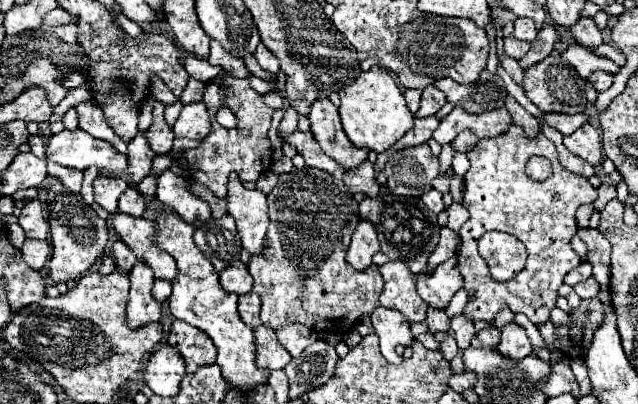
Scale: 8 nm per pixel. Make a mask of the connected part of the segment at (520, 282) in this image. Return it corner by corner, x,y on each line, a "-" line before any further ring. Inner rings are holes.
511,125
507,133
499,137
481,139
467,157
471,167
463,177
463,205
471,217
459,229
459,271
465,279
465,291
471,293
471,301
463,315
473,321
493,321
503,307
509,307
513,313
525,313
537,325
545,323
549,319
549,311
555,307
557,289
561,287
563,277
581,263
571,249
573,233
577,233
575,211
583,203
595,201
597,189
593,189
585,177
569,173
559,165
555,145
545,135
527,139
523,129
517,125
-
531,155
541,155
551,161
553,171
549,179
535,181
525,175
525,163
-
487,231
513,233
525,243
529,259
517,277
509,281
495,281
489,275
489,268
478,251
478,241

